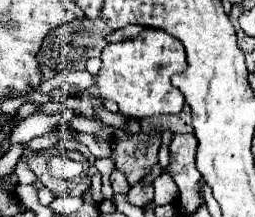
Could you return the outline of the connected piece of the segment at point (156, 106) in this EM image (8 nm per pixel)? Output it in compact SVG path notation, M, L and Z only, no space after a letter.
M143 30L139 36L107 44L101 54L103 66L99 70L97 86L103 98L111 98L119 104L125 116L149 118L159 114L179 114L183 110L185 98L173 88L171 76L187 68L183 44L163 30Z

